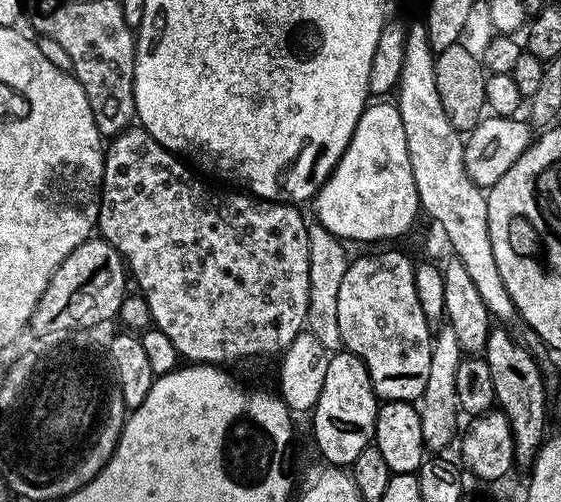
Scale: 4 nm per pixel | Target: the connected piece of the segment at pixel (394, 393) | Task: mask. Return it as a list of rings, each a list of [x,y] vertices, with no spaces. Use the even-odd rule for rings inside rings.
[[[380,252],[377,256],[360,256],[357,260],[355,257],[338,290],[340,343],[364,363],[372,379],[372,388],[381,401],[419,401],[429,381],[434,332],[418,302],[416,270],[417,265],[411,264],[400,252]]]

